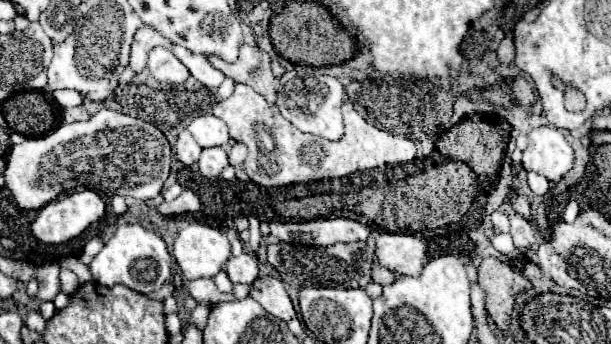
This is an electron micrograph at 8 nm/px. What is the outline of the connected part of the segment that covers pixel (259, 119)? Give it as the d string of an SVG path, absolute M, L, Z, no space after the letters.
M236 84L230 98L220 102L214 114L230 128L230 138L248 148L244 172L260 186L290 186L296 182L316 182L324 178L340 178L358 170L378 168L384 164L404 164L416 158L416 142L404 134L380 130L364 120L348 98L344 104L344 136L338 142L302 134L294 128L274 104L268 104L246 84Z

